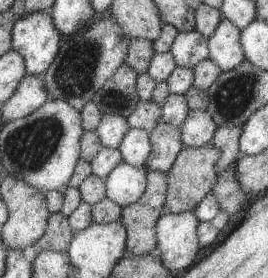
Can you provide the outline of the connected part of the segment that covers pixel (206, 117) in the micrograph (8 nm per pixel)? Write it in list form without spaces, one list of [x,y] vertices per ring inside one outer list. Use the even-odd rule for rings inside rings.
[[[189,110],[189,117],[181,124],[183,143],[187,147],[212,145],[213,138],[219,129],[208,110]]]

